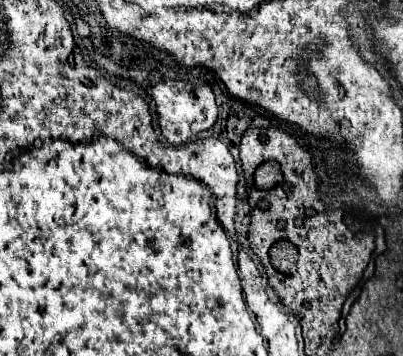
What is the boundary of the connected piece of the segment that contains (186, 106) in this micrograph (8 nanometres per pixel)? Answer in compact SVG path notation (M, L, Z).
M161 80L159 84L151 86L147 90L147 94L153 98L155 106L157 106L157 116L159 116L159 126L161 126L161 134L163 138L173 144L185 144L189 142L193 136L197 136L203 130L209 130L215 120L217 120L217 104L215 104L215 94L211 90L211 86L193 86L189 82L181 82L181 80Z

